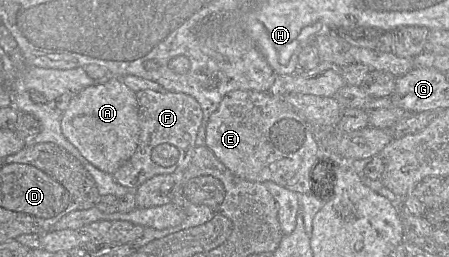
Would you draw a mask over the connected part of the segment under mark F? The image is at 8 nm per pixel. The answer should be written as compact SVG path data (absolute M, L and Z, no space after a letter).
M141 90L136 93L140 137L133 155L112 175L127 188L137 189L148 179L161 174L187 170L196 147L195 141L203 113L195 98L184 93Z

